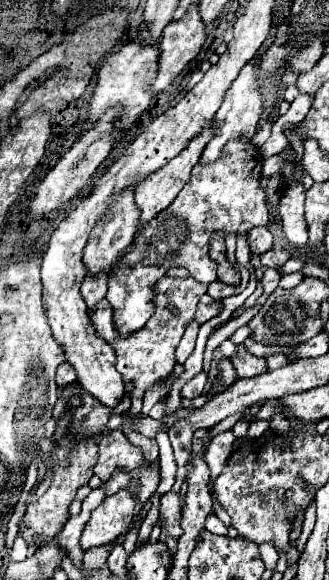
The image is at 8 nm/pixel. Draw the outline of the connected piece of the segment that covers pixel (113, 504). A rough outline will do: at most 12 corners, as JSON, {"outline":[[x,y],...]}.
{"outline":[[105,498],[81,534],[81,548],[115,542],[129,528],[135,498]]}

